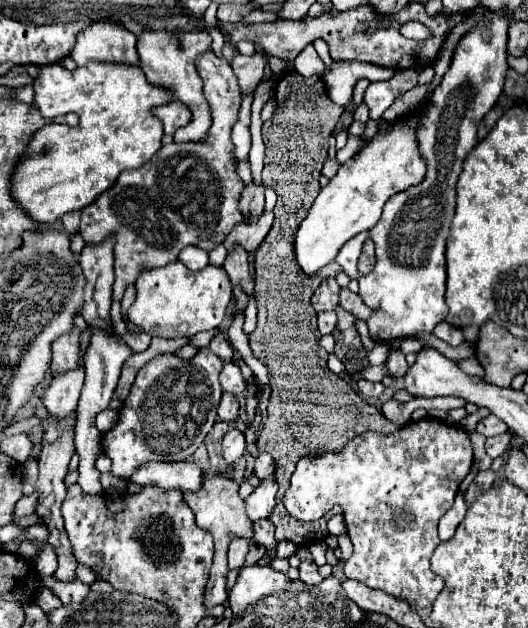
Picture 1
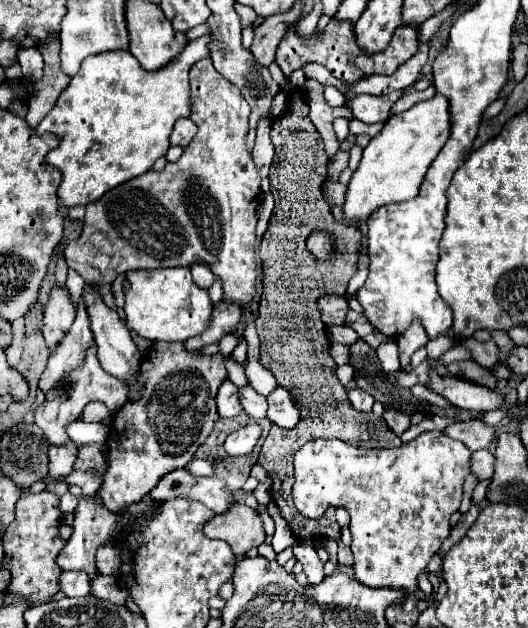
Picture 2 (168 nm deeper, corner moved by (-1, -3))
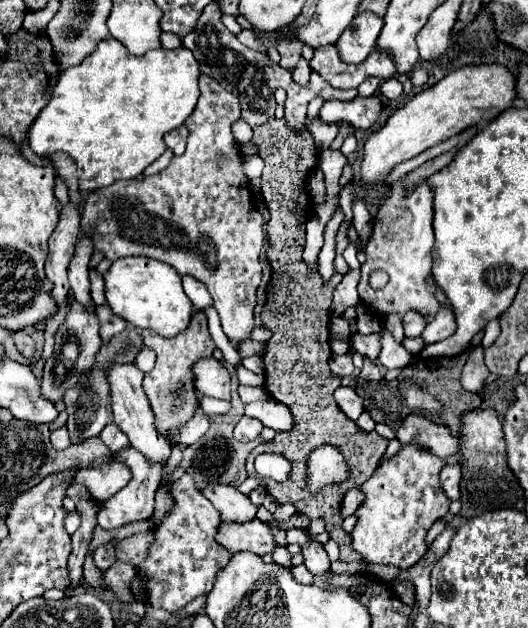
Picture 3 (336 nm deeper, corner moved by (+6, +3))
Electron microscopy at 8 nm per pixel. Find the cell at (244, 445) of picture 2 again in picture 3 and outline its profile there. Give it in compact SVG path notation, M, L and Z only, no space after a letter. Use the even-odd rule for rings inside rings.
M242 417L238 423L236 423L236 429L234 429L234 437L240 439L240 441L254 441L260 437L264 425L258 421L258 419L252 419L252 417Z

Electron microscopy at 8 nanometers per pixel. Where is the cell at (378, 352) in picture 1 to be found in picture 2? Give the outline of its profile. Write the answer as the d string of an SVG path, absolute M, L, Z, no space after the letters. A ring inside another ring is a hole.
M385 341L377 347L377 357L385 373L395 373L399 371L399 355L397 355L397 343L395 341Z

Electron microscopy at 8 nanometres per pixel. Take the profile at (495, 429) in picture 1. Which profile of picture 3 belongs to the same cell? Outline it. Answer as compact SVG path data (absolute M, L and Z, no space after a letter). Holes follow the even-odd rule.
M408 415L398 433L396 439L400 445L420 445L422 449L428 449L432 455L446 459L448 455L454 455L458 451L458 437L452 437L450 431L442 425L434 425L422 415Z

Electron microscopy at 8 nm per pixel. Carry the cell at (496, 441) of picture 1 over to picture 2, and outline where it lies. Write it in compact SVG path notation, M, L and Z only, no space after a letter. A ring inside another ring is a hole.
M481 449L473 453L471 471L479 477L479 481L493 477L493 469L495 469L495 455L489 449Z

